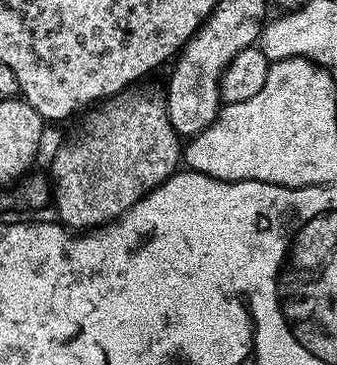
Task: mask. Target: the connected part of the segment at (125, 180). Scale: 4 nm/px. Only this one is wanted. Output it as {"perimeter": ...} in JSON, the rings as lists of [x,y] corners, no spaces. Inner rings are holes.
{"perimeter":[[[135,92],[98,103],[86,115],[83,134],[69,139],[51,158],[53,210],[59,213],[62,225],[76,232],[94,230],[120,218],[180,169],[181,139],[169,124],[166,105],[131,93]]]}

